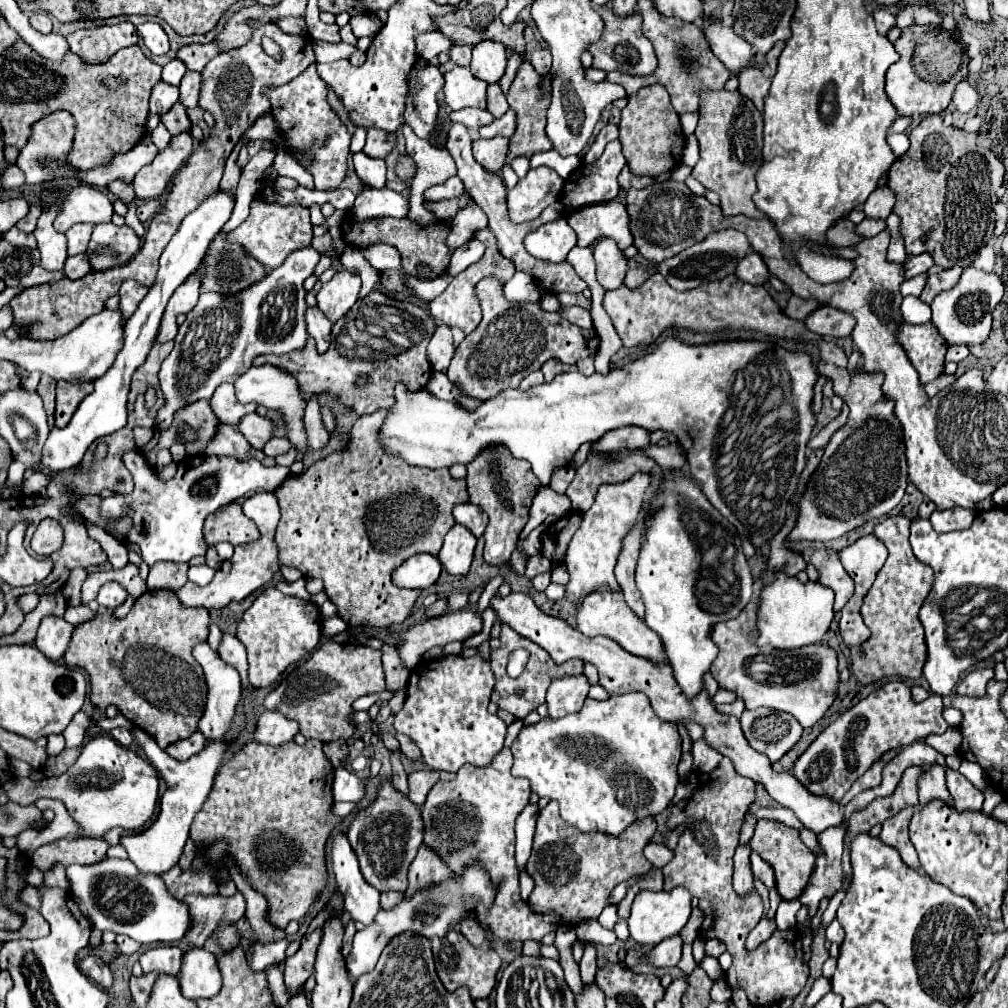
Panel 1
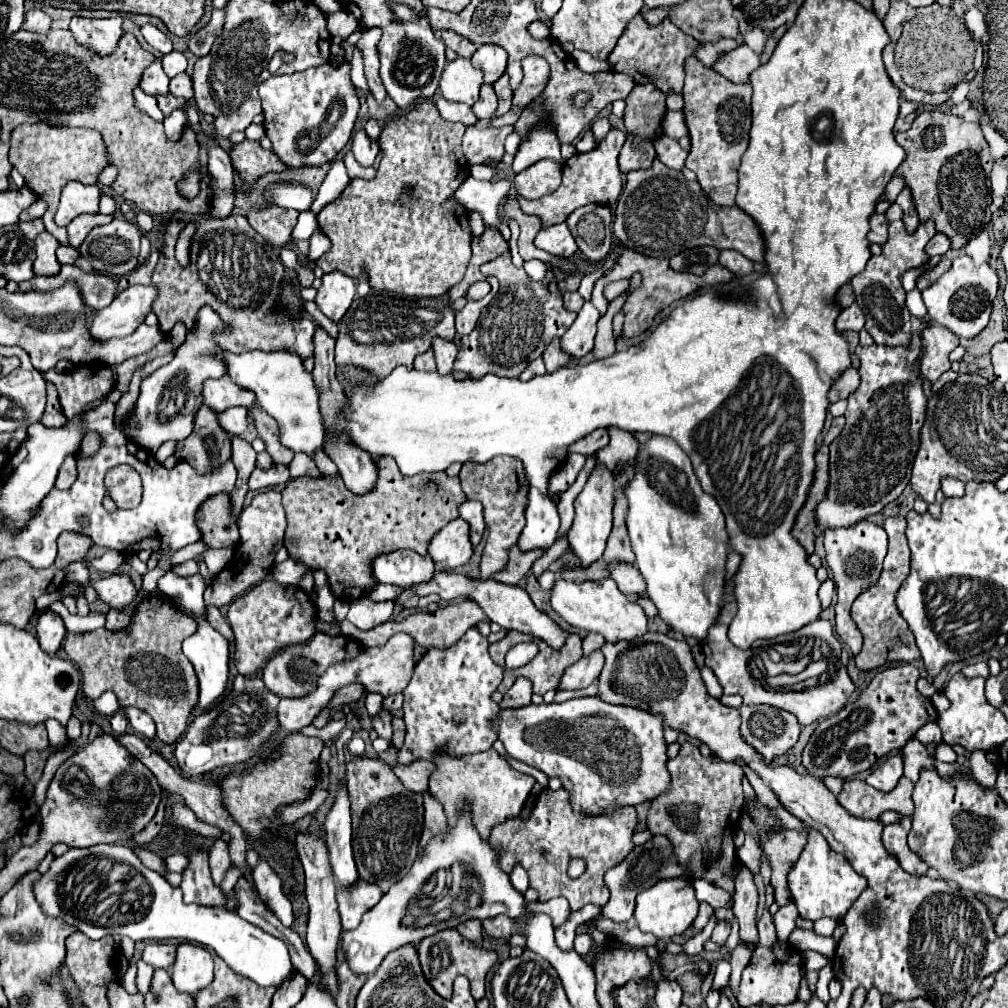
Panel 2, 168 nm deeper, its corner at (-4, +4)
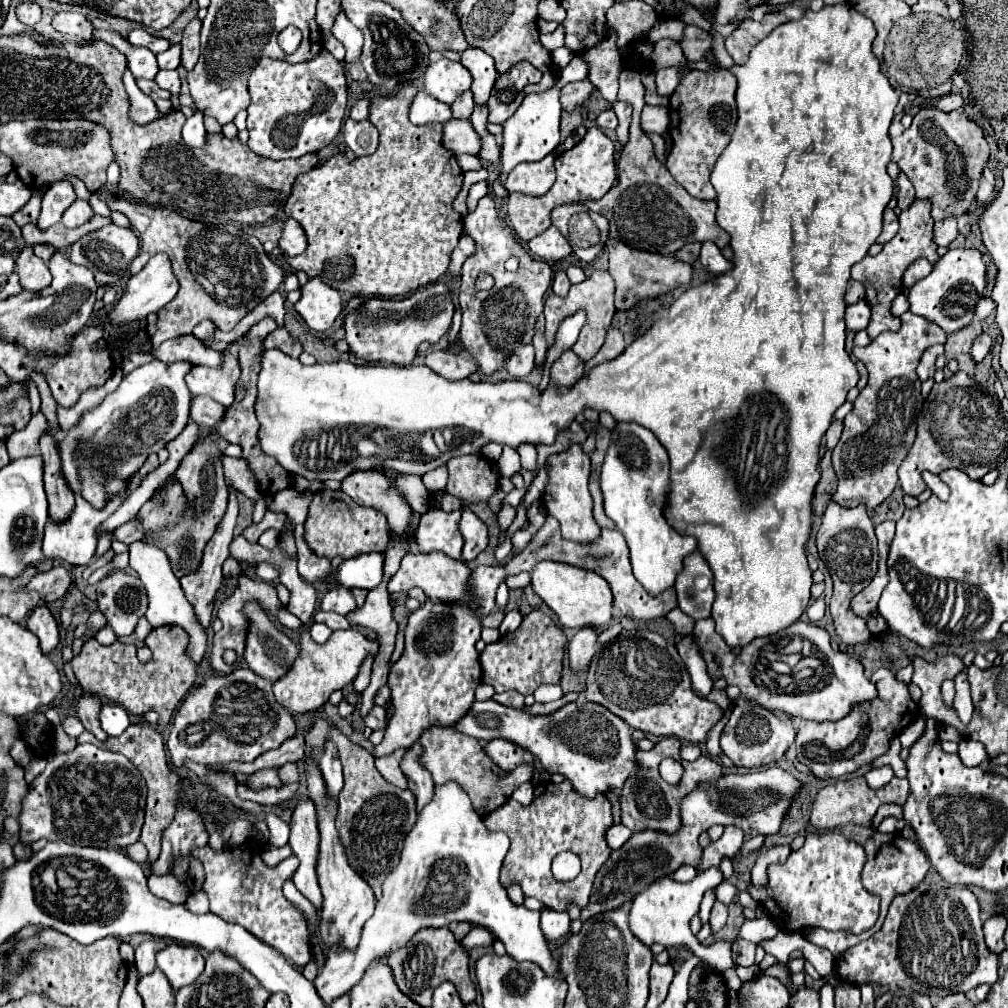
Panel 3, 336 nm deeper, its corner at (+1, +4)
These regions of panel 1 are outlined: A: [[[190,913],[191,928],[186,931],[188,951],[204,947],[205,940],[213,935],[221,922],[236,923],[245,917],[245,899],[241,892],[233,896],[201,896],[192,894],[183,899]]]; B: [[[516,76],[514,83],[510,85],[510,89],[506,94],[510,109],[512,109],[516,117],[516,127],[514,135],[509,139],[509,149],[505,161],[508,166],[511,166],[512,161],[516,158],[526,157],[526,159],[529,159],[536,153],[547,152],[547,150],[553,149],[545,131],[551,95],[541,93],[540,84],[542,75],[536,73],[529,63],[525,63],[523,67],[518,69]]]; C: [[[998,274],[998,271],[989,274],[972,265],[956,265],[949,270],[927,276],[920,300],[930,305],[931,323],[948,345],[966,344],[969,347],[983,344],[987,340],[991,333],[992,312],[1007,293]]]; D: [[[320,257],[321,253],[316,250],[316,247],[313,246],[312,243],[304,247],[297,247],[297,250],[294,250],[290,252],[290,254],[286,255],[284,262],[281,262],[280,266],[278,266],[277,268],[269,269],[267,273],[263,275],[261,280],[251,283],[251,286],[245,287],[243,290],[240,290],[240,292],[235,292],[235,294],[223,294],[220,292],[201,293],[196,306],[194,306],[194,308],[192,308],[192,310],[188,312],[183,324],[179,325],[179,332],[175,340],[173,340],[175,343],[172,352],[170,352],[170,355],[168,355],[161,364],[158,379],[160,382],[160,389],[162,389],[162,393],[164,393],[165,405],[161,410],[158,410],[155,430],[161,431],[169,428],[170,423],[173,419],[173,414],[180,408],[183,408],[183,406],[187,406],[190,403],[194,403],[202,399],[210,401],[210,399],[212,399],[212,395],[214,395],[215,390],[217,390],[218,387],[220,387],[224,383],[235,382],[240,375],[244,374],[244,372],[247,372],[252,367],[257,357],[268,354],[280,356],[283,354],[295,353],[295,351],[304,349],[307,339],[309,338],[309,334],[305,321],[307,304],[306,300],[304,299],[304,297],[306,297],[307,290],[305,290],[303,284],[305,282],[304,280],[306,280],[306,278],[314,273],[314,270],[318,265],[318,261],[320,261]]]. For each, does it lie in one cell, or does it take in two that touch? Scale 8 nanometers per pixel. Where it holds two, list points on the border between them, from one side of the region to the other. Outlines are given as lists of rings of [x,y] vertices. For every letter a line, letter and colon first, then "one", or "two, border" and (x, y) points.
A: one
B: one
C: two, border (964, 266), (957, 282), (950, 289), (942, 291), (931, 304)
D: one

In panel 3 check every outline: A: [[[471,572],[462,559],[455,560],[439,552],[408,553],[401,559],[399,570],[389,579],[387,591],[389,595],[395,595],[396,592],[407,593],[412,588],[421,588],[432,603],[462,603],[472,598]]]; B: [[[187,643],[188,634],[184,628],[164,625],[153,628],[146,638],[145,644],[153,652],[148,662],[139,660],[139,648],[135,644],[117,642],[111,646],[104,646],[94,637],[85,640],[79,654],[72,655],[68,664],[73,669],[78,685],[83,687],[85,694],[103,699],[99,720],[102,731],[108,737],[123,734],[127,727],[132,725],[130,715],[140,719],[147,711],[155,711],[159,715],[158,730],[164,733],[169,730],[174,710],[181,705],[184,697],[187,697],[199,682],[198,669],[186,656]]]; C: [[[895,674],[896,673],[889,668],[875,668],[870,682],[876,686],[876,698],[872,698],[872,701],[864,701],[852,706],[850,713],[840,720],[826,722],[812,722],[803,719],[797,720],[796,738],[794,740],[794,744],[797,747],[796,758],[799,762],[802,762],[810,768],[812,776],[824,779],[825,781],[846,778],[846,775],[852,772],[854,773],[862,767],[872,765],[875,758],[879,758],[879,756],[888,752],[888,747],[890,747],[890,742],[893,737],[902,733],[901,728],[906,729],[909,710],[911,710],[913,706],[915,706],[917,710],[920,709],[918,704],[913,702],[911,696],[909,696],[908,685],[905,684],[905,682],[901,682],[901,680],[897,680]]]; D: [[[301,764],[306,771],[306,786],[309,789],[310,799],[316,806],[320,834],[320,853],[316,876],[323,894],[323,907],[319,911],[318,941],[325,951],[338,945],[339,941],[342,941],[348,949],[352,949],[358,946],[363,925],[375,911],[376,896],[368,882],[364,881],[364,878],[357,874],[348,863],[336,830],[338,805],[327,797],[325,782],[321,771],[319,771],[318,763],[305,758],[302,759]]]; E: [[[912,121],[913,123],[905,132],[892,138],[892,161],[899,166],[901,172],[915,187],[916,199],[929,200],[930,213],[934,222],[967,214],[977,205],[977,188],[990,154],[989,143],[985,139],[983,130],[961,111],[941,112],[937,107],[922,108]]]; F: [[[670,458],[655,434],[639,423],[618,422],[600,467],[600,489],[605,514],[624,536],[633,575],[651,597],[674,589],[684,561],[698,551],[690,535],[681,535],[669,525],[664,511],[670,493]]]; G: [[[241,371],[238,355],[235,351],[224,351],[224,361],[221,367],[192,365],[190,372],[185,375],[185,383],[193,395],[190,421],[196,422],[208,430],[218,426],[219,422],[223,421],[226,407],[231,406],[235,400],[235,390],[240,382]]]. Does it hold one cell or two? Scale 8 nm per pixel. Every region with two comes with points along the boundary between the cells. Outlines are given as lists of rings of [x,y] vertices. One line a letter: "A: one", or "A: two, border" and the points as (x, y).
A: one
B: two, border (103, 702), (118, 703), (129, 715)
C: one
D: one
E: one
F: one
G: two, border (193, 396), (203, 395), (211, 397), (225, 407)

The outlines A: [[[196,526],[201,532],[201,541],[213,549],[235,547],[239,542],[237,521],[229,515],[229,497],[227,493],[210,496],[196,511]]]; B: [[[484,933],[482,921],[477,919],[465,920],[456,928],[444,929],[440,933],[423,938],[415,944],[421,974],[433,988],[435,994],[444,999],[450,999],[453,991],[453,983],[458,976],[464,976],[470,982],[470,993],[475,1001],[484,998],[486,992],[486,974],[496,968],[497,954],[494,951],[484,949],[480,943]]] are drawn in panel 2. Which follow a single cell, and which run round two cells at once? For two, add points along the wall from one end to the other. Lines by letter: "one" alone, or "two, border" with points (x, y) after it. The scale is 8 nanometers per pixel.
A: one
B: two, border (454, 929), (472, 942), (479, 944)

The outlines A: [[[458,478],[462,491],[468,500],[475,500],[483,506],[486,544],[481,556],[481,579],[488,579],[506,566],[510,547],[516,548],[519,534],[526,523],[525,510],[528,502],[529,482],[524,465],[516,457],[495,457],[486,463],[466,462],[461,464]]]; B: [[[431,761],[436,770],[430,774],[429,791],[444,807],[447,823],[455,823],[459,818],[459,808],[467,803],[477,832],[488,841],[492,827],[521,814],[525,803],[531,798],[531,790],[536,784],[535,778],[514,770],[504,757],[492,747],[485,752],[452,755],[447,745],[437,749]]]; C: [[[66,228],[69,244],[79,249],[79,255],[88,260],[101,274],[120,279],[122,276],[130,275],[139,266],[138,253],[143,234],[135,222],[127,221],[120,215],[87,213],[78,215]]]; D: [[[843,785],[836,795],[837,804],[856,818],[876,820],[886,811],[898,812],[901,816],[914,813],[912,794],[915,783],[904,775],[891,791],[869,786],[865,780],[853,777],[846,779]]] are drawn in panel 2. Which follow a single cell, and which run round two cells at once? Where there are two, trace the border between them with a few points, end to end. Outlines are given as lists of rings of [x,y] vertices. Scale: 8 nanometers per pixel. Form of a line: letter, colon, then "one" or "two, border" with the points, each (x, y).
A: one
B: one
C: two, border (116, 216), (107, 223), (96, 225), (80, 242), (79, 248)
D: one

